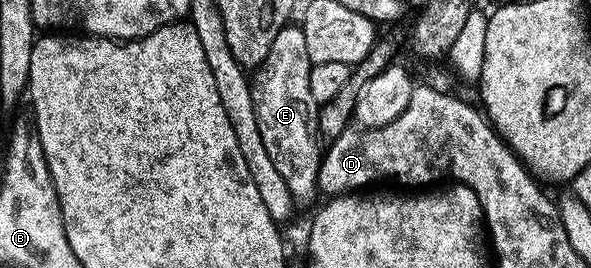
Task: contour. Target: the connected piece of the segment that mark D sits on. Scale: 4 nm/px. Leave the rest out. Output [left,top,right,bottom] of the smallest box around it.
[319,85,453,197]

